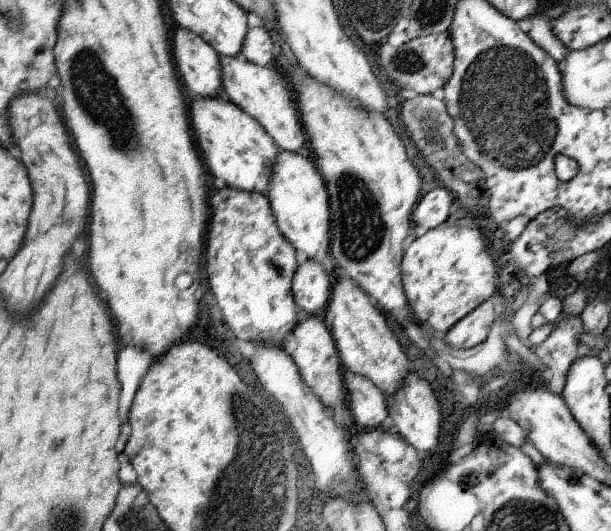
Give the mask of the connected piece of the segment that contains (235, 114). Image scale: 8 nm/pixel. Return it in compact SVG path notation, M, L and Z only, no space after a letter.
M194 97L190 103L190 121L196 145L208 171L220 177L228 187L266 195L270 183L270 165L278 159L280 149L264 127L232 101L220 97Z

